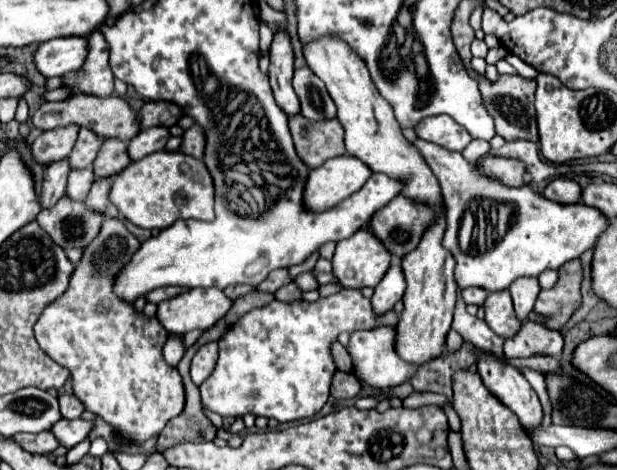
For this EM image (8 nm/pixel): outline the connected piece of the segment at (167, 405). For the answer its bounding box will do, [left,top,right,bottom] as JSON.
[34,218,184,444]

